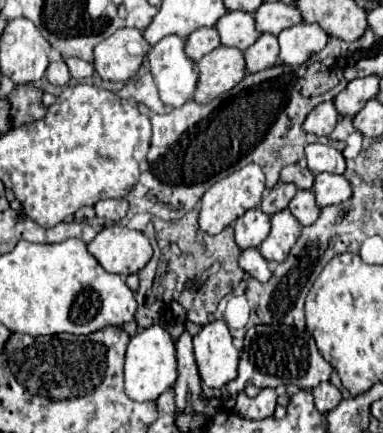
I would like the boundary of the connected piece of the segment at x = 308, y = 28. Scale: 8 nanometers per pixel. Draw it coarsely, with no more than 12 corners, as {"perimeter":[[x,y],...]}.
{"perimeter":[[319,24],[283,30],[281,62],[299,66],[327,46]]}

